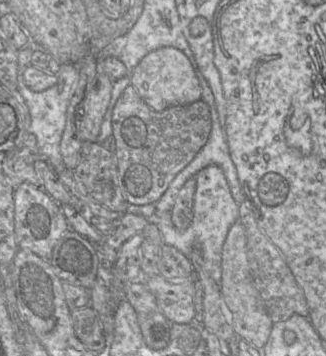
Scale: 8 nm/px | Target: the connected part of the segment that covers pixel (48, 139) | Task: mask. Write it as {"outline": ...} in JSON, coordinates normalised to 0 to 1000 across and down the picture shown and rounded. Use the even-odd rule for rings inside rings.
{"outline":[[[77,132],[55,146],[55,256],[71,272],[95,329],[95,351],[89,371],[110,385],[123,435],[141,447],[150,461],[169,475],[172,486],[202,472],[187,427],[184,399],[202,348],[202,317],[215,281],[230,256],[242,222],[239,185],[193,180],[175,213],[175,230],[156,247],[129,256],[104,258],[77,236],[71,208],[86,185],[95,183],[95,157],[101,140],[95,132]]]}

